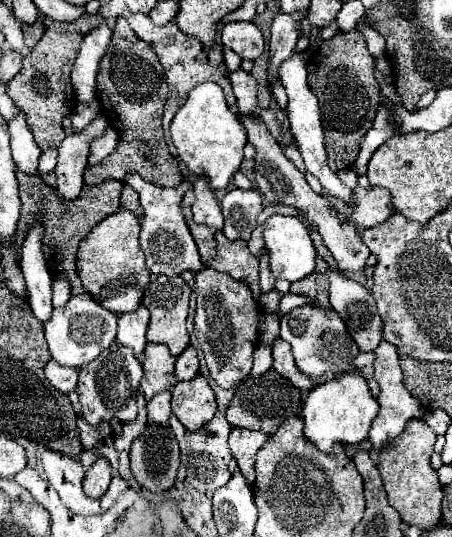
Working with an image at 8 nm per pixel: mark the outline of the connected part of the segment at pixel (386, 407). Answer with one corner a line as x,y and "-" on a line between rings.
380,341
378,349
376,349
376,359
374,359
374,379
380,385
380,395
378,395
378,403
380,403
380,413
372,423
370,429
370,443
374,453
380,453
382,447
386,447
386,443
394,441
405,428
407,422
412,418
423,418
426,409
420,405
415,397
408,393
408,389
402,385
402,371
400,371
400,357
398,357
398,349
396,345
390,345
388,341

